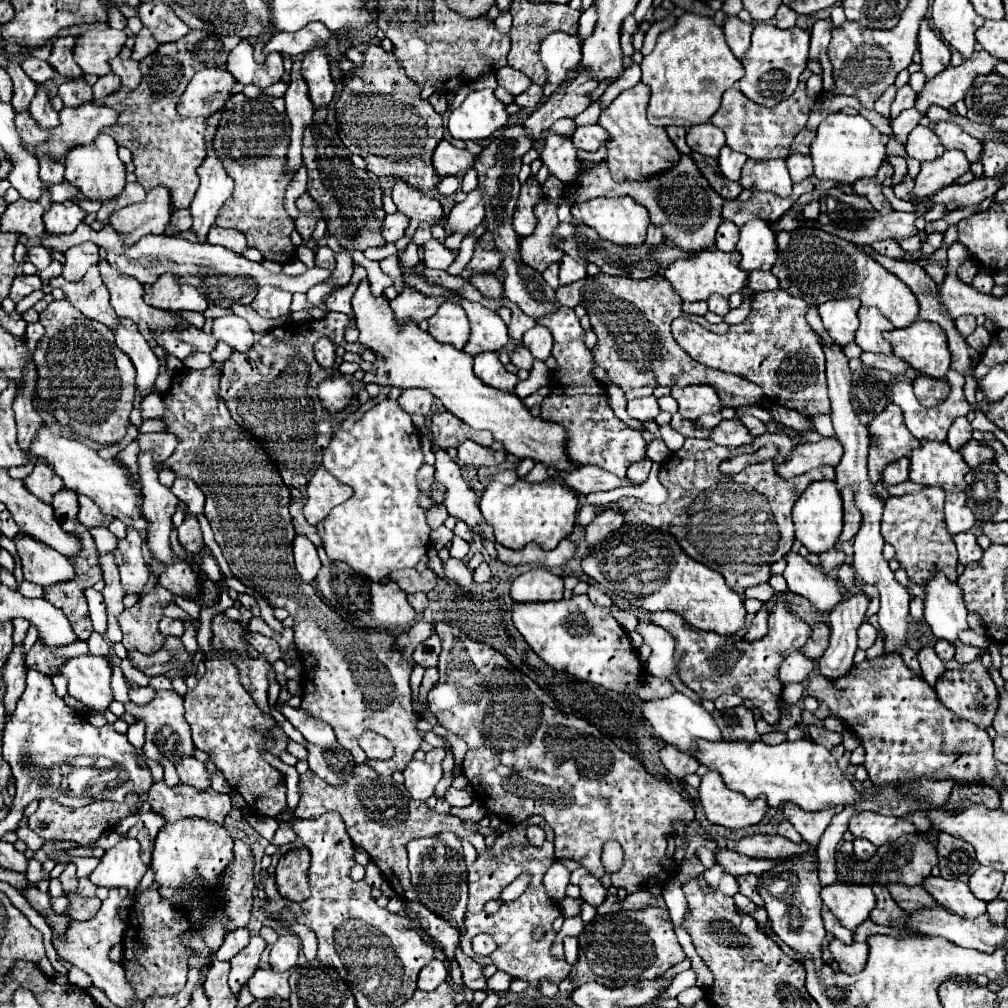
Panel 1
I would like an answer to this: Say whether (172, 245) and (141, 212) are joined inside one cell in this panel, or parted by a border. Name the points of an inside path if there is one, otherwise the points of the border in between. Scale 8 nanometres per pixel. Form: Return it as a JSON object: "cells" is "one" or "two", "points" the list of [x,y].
{"cells":"two","points":[[108,223],[119,234],[124,235],[128,245],[138,242],[147,234],[161,235],[165,233]]}

